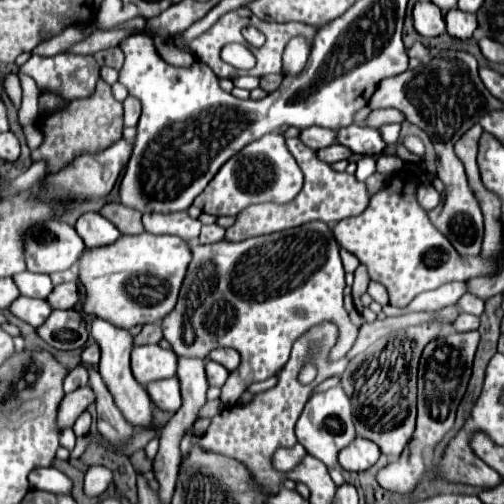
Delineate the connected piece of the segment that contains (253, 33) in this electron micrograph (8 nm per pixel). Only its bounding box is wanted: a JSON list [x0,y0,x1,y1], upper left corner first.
[243,25,265,47]

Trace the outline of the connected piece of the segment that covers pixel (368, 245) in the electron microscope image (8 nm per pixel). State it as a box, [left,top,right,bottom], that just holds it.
[333,171,489,307]

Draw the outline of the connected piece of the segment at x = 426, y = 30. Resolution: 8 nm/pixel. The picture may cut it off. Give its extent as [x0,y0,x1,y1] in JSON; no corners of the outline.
[413,1,445,37]

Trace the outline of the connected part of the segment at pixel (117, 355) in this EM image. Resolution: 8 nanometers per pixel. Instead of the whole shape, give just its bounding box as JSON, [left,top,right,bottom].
[91,319,153,429]

